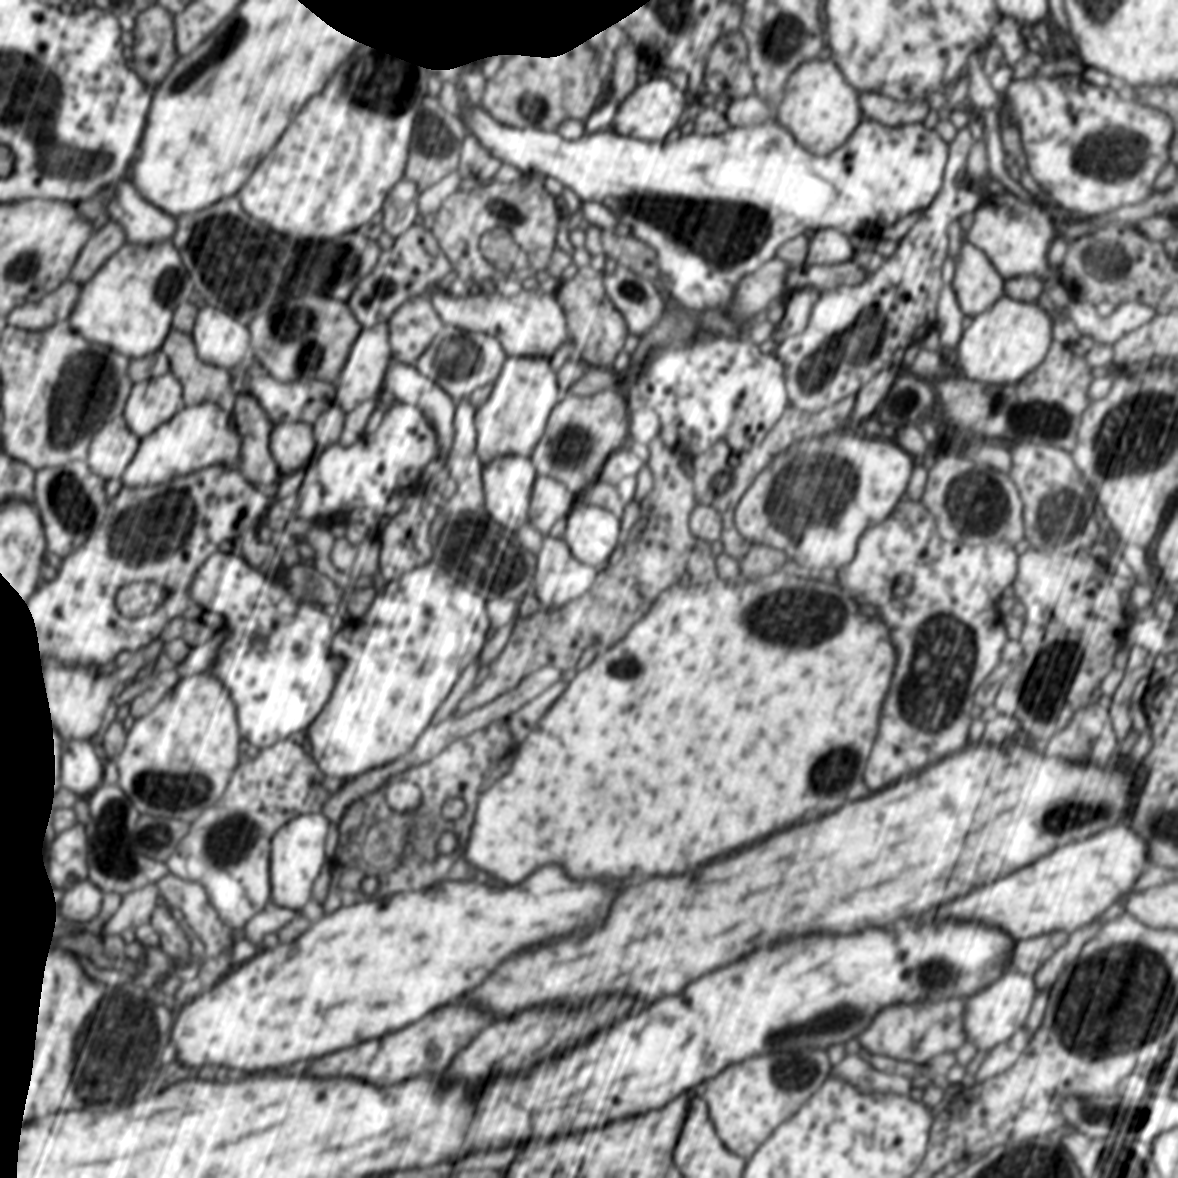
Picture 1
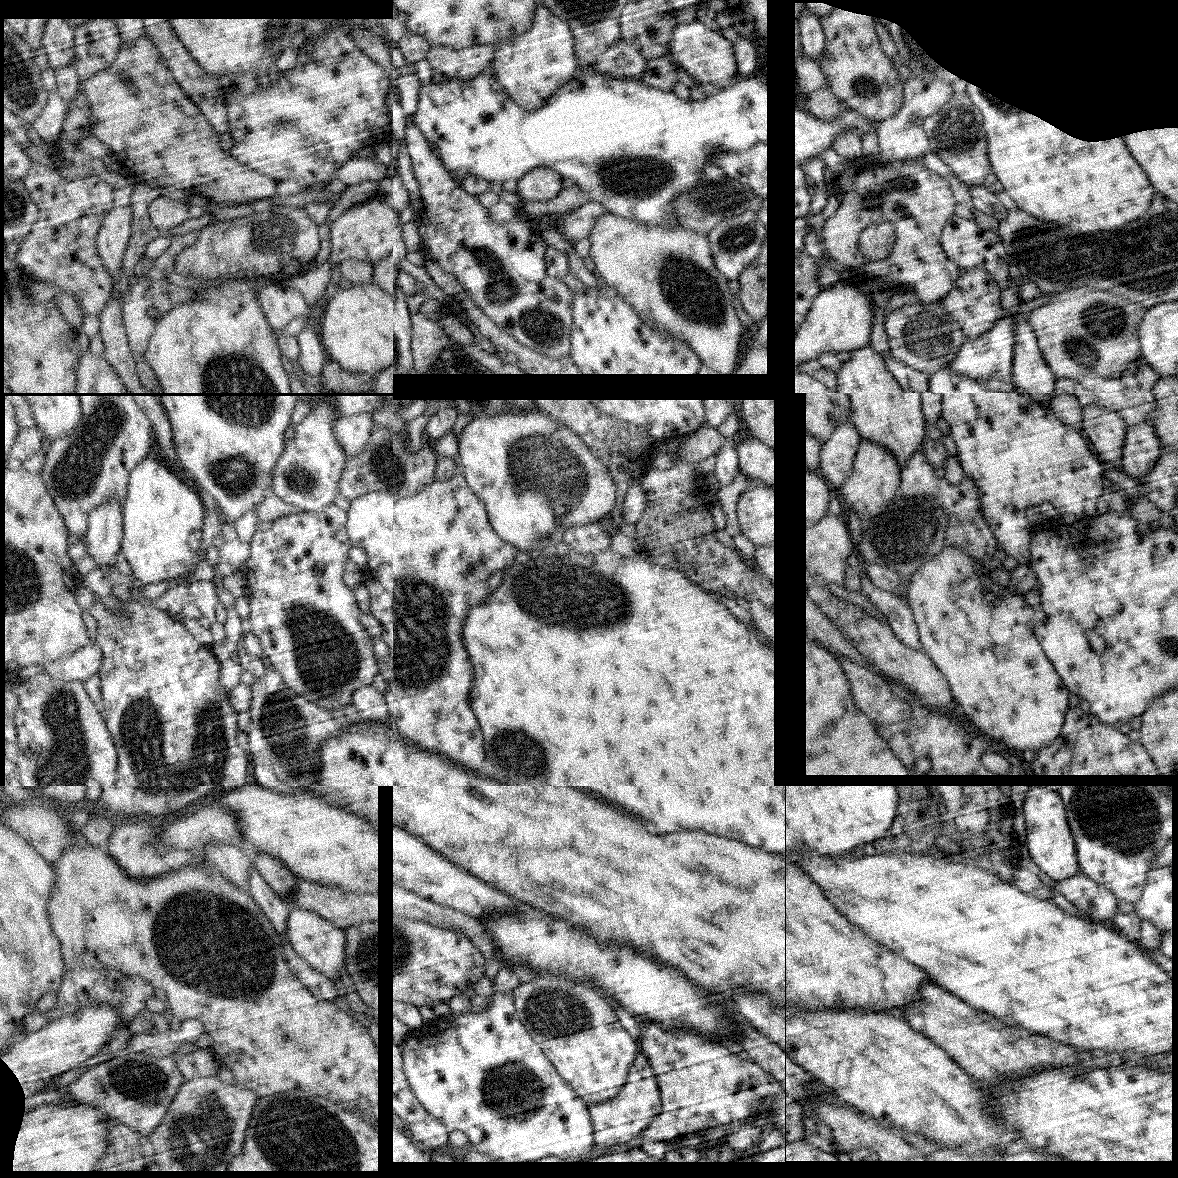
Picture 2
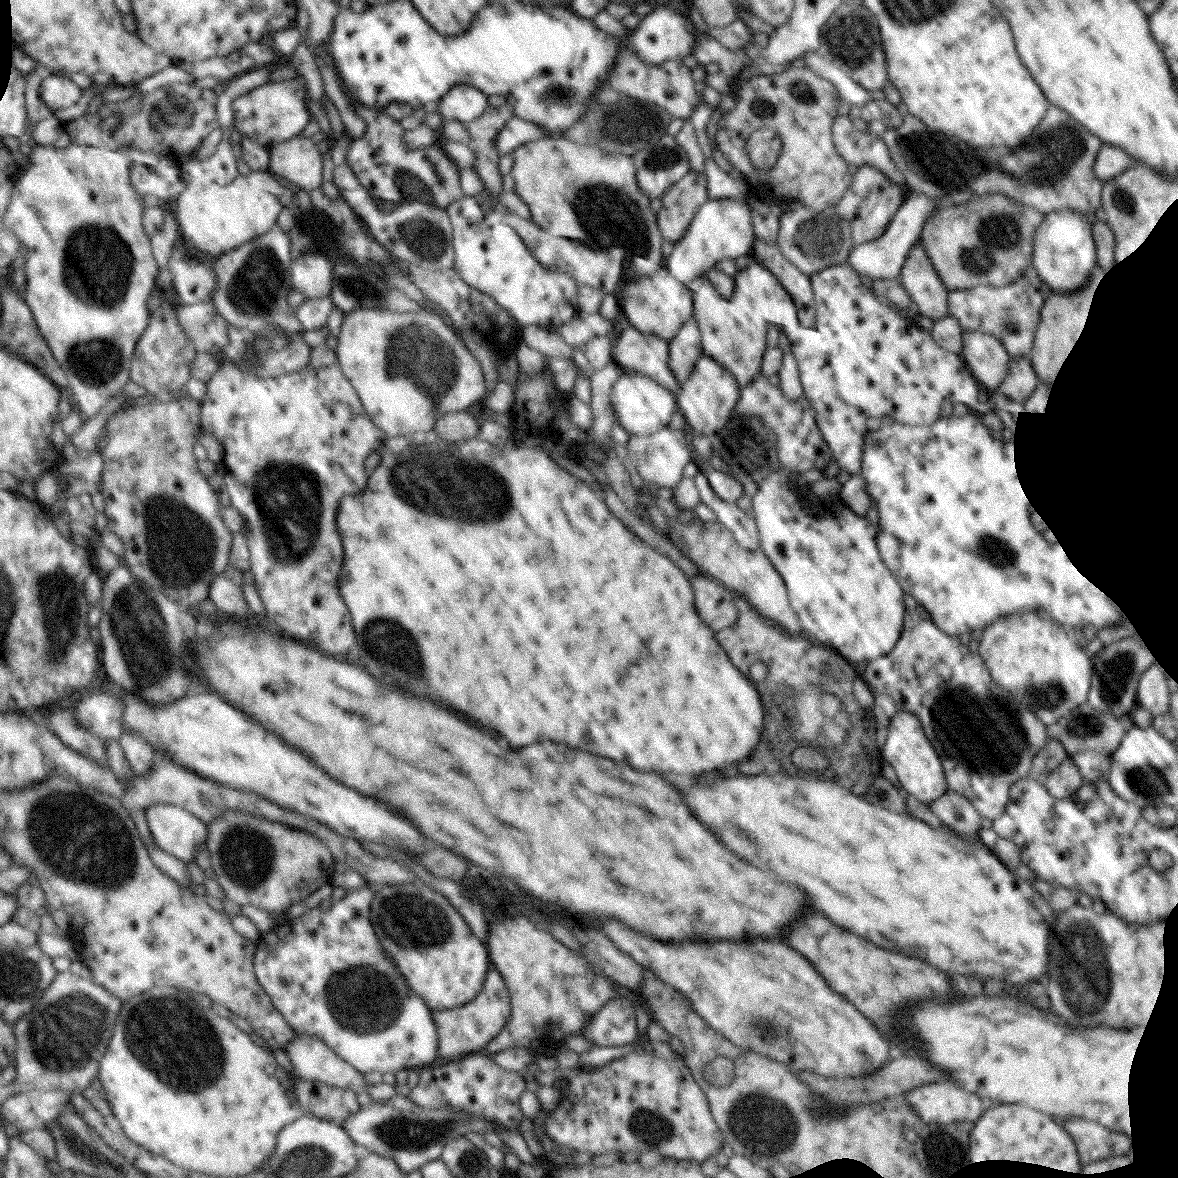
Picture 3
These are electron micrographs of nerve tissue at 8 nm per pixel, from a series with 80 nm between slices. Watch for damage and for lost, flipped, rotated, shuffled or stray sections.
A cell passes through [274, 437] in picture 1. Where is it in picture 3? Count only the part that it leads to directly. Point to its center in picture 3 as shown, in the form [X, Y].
[985, 358]

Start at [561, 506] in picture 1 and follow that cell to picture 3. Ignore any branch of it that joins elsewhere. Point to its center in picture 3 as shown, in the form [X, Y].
[685, 349]

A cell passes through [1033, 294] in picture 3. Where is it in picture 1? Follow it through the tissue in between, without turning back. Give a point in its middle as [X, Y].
[303, 402]

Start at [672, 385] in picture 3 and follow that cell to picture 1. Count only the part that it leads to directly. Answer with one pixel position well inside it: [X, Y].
[621, 464]

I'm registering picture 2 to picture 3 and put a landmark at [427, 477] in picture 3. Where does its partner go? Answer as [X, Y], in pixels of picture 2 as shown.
[555, 592]

